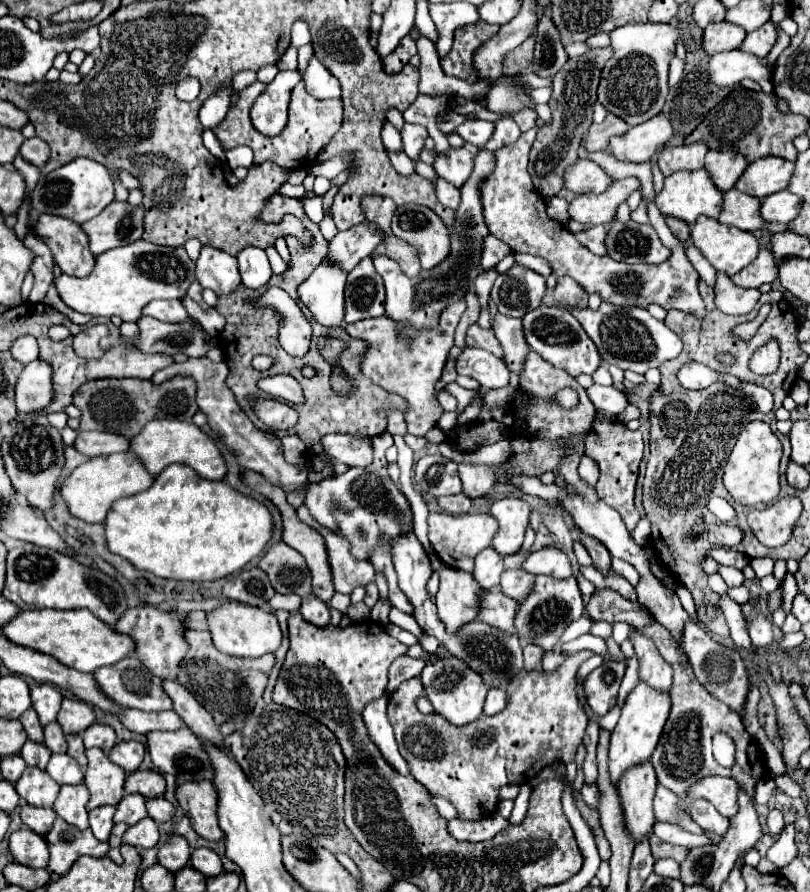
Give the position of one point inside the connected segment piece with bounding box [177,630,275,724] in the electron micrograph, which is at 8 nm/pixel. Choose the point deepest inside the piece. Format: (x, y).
(227, 687)

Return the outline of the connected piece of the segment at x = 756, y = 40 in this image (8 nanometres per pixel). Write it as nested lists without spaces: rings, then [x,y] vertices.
[[[767,22],[767,24],[763,24],[761,28],[749,32],[749,34],[745,36],[743,44],[739,46],[739,50],[749,52],[749,54],[753,54],[753,56],[757,56],[757,58],[765,58],[765,56],[769,54],[769,50],[773,48],[775,40],[777,40],[775,26],[773,26],[771,22]]]

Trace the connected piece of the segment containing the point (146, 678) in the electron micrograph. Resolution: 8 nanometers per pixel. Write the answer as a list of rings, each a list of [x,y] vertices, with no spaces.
[[[127,656],[111,666],[99,668],[97,672],[93,672],[93,678],[95,678],[97,686],[101,688],[101,692],[119,706],[147,710],[147,712],[161,712],[161,710],[173,708],[173,704],[169,702],[169,696],[161,688],[161,678],[153,676],[153,672],[149,672],[143,664],[137,664],[137,660],[133,660],[133,656]]]

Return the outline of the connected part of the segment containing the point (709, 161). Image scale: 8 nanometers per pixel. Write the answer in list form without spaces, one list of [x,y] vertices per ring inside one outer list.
[[[709,150],[705,156],[705,170],[709,172],[717,190],[721,190],[721,192],[731,190],[745,168],[747,168],[747,162],[737,152],[713,152],[713,150]]]

